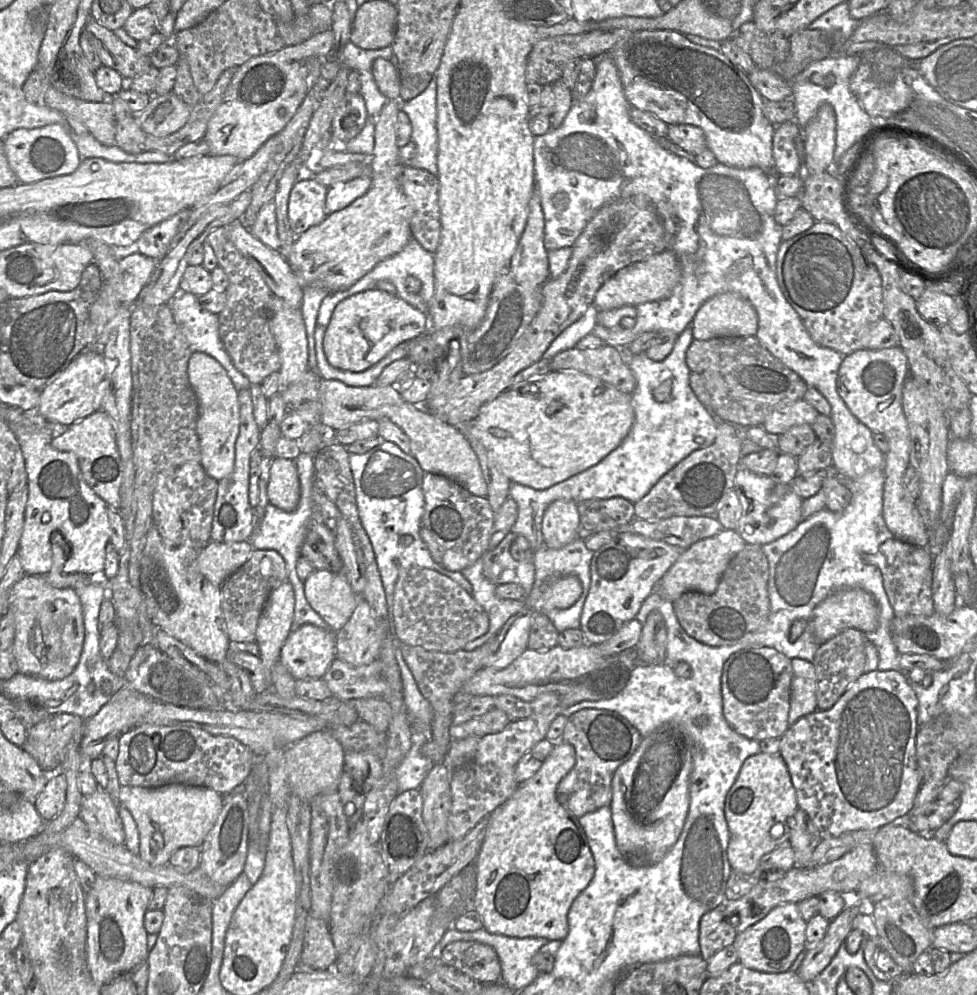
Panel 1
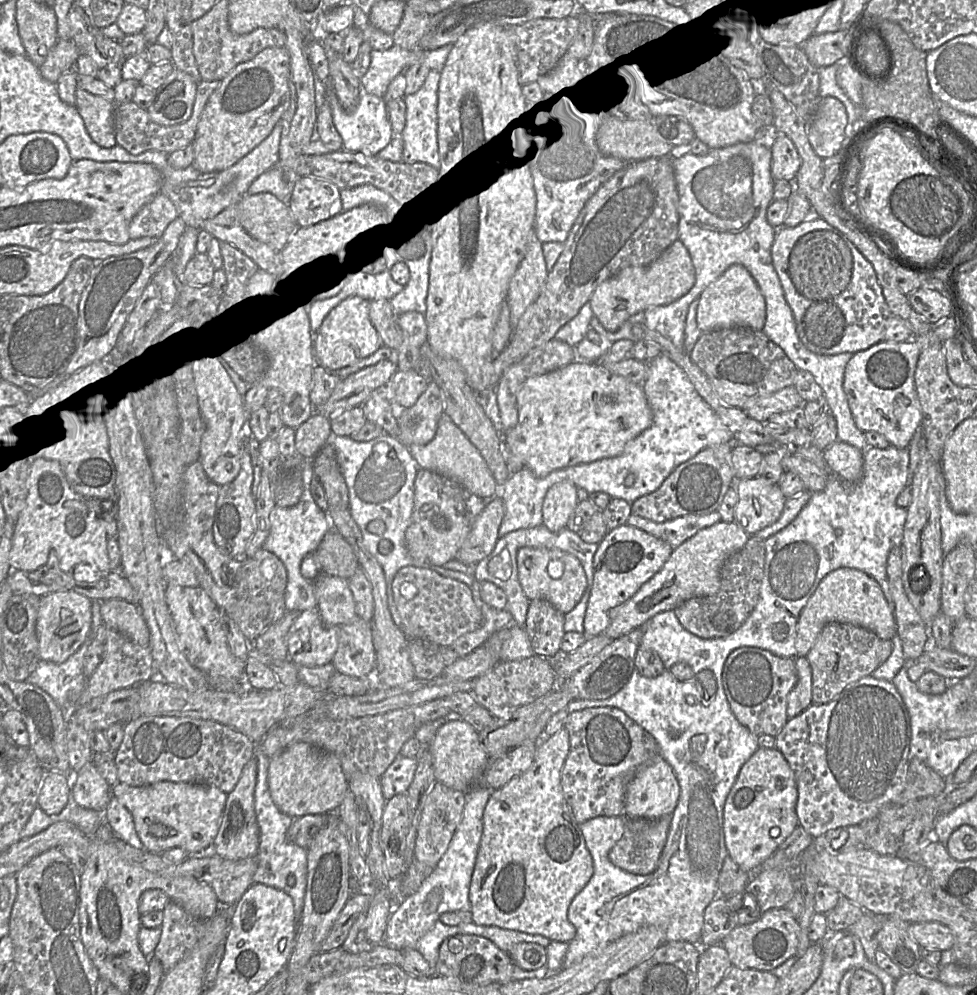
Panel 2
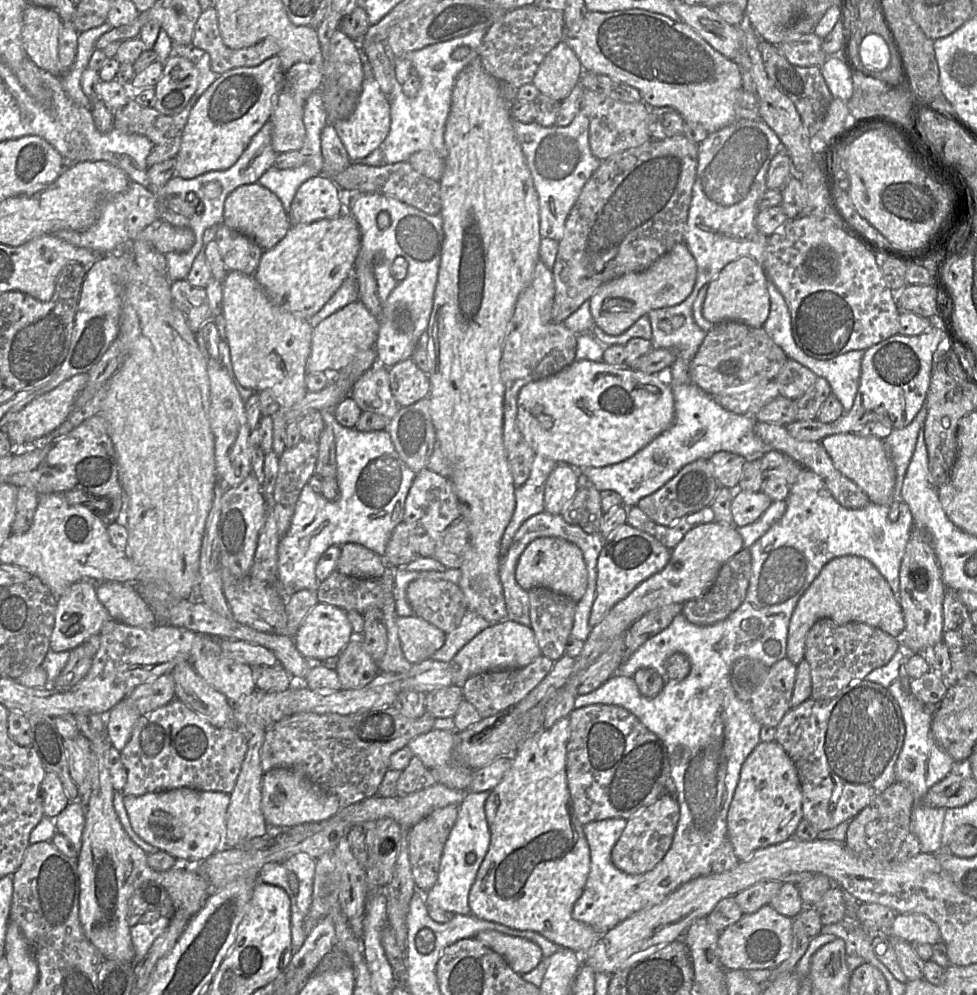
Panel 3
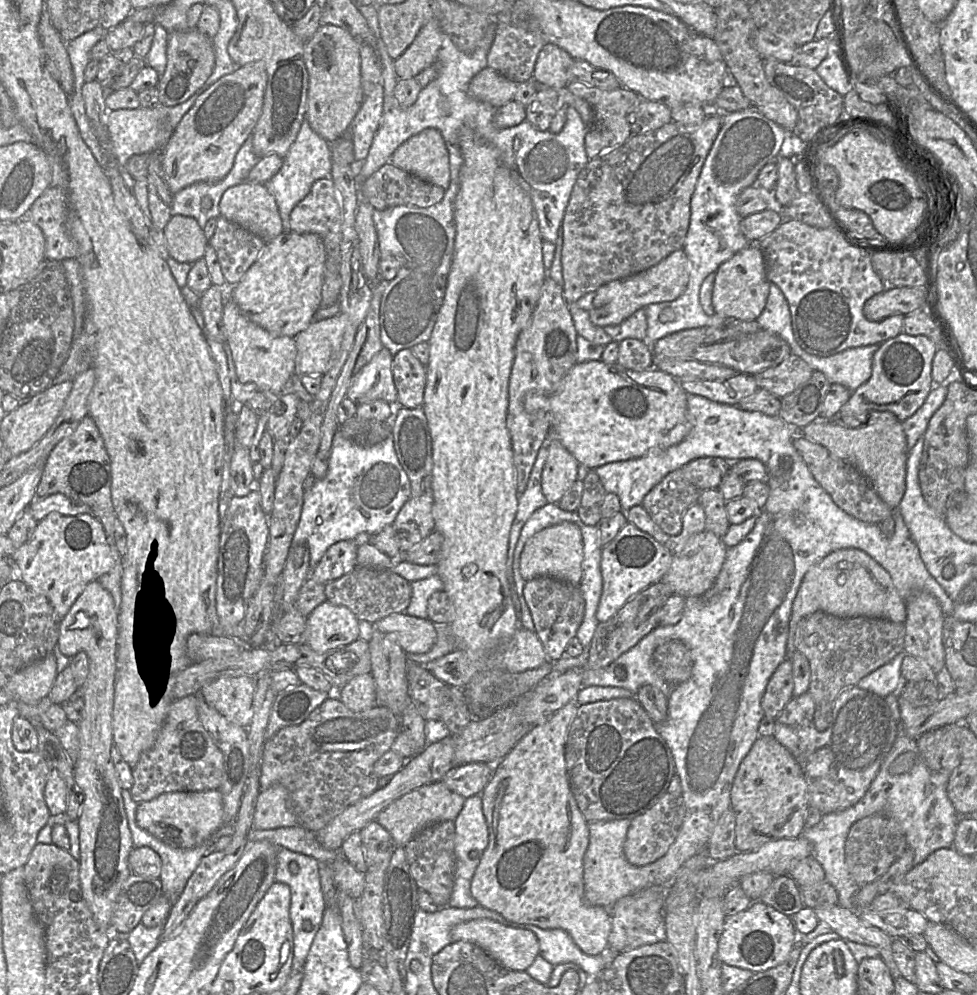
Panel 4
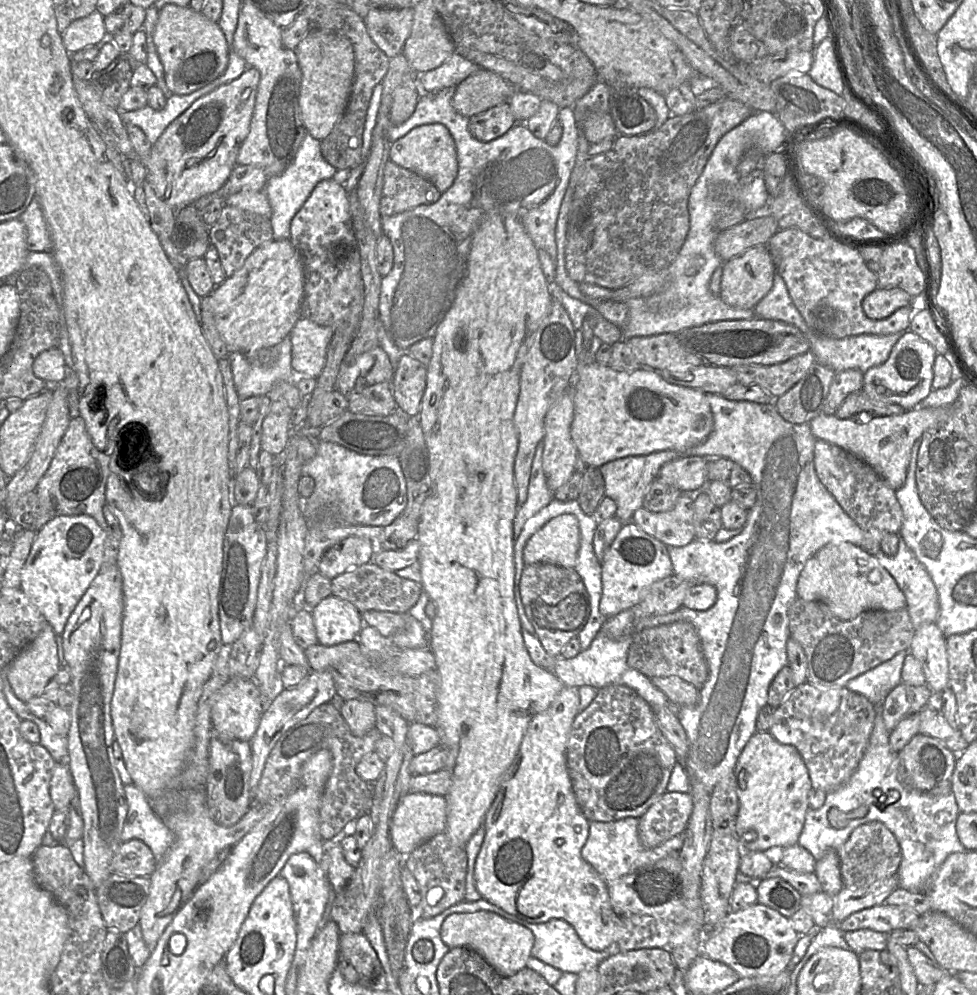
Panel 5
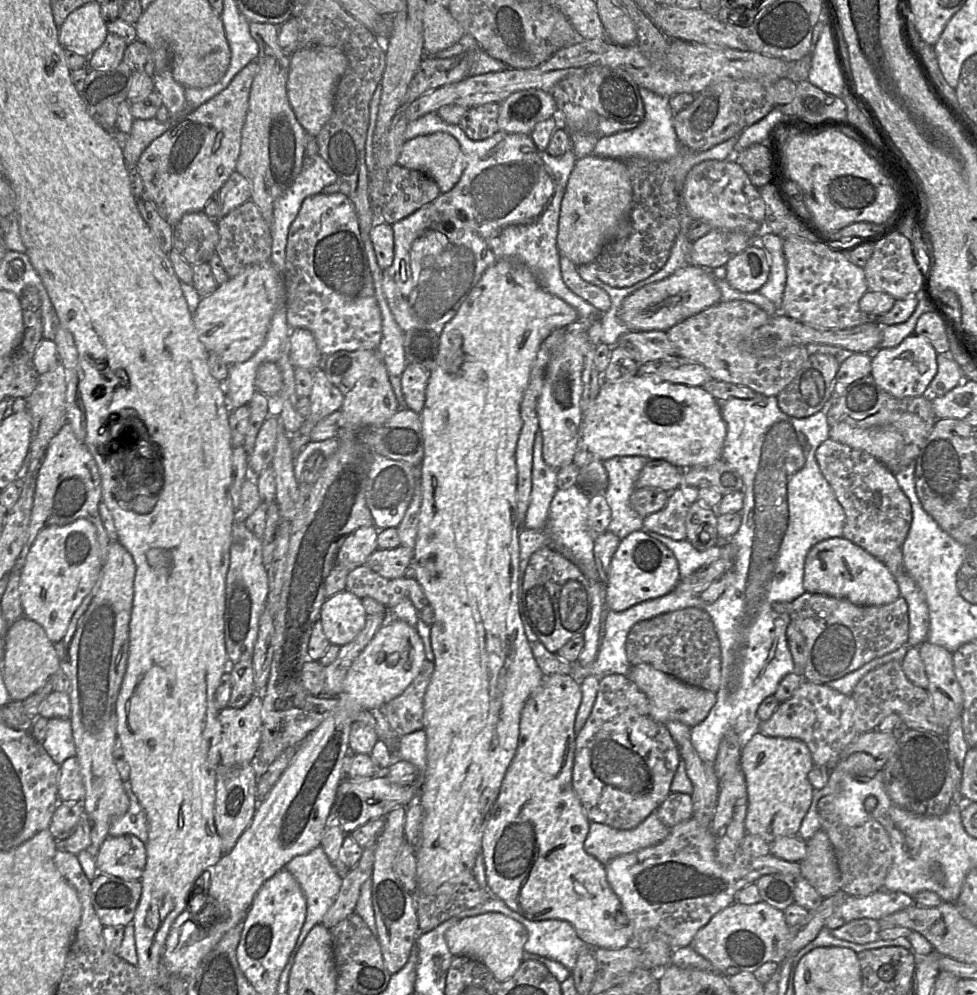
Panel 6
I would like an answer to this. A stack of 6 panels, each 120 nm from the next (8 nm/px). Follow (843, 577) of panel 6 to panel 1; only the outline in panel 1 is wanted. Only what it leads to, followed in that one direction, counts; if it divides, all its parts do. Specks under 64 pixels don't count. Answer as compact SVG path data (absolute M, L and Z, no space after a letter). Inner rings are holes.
M854 588L834 593L813 610L810 627L825 642L847 628L871 633L878 626L878 610L873 596Z

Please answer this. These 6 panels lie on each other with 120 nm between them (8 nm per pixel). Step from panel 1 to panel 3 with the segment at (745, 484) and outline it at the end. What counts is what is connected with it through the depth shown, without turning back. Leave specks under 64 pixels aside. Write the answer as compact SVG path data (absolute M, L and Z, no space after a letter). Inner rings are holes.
M736 489L731 501L732 524L742 527L755 522L772 504L763 492L748 492Z

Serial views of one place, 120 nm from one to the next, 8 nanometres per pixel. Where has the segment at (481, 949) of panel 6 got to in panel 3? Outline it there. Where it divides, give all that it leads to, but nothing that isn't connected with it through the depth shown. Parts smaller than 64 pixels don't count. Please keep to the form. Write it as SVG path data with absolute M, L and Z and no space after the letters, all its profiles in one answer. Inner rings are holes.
M494 930L481 931L475 937L501 955L519 975L532 971L544 959L541 947L526 938Z

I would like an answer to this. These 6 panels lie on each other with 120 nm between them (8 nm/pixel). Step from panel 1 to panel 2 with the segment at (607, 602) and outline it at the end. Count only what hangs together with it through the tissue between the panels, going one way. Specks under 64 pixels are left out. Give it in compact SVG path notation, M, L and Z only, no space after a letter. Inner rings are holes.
M628 523L609 531L594 556L594 580L584 619L584 633L588 637L603 634L609 626L610 610L630 599L663 567L673 550L665 541Z

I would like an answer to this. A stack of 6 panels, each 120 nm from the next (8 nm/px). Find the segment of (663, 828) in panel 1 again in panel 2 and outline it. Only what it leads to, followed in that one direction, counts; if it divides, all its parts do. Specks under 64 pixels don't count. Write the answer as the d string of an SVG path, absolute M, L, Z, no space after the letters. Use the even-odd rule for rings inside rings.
M658 756L643 766L627 786L625 795L625 817L627 819L657 819L671 816L680 797L680 786L670 764Z

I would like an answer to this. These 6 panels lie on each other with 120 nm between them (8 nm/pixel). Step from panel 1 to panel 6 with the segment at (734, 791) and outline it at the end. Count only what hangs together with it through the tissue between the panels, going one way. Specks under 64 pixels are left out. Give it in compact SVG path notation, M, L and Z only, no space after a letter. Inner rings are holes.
M758 728L745 738L739 768L745 776L748 796L746 833L759 836L769 844L779 837L798 833L814 794L808 779L813 765L809 748L801 740L767 736Z

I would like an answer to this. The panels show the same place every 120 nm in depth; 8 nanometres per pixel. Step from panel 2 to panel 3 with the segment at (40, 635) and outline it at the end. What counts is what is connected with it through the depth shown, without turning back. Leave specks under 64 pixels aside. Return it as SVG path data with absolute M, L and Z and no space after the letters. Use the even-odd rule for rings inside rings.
M90 581L73 584L57 599L55 624L50 637L50 650L54 652L72 651L93 635L100 634L110 615L97 598L97 585Z

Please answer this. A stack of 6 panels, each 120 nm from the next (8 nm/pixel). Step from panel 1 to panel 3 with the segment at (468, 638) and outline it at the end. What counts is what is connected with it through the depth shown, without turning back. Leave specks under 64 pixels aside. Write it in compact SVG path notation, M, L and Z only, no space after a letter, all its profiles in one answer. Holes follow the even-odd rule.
M416 579L408 585L406 596L415 616L423 618L445 634L456 629L468 611L461 588L450 581Z

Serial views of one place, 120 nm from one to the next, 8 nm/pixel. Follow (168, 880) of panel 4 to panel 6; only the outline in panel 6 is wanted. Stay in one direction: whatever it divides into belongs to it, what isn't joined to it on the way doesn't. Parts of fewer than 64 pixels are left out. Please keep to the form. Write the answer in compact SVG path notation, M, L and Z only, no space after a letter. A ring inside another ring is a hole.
M130 781L123 782L123 787L129 798L129 808L124 815L112 820L109 835L113 837L126 834L134 835L146 846L148 841L148 819L146 813L133 792Z

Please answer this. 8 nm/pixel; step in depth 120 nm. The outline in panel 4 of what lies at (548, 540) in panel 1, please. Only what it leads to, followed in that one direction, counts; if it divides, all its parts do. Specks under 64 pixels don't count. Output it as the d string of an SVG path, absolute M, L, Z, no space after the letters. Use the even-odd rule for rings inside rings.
M551 429L545 446L548 450L548 456L542 471L542 491L548 503L558 503L577 480L579 462L562 445Z

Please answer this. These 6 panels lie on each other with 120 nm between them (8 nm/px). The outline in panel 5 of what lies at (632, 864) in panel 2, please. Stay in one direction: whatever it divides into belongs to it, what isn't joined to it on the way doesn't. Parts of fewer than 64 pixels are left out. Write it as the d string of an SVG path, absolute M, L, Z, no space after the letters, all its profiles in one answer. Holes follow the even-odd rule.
M666 791L639 818L638 837L648 849L655 848L669 839L682 835L693 808L690 793Z

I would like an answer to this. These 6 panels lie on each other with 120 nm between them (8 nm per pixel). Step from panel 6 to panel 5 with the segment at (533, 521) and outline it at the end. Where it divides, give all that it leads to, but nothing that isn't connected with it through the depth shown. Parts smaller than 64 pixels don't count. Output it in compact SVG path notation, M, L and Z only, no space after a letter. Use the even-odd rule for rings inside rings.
M541 440L537 444L532 462L527 500L519 506L514 519L513 536L515 540L518 539L527 520L547 506L554 498L554 492L549 489L543 470L543 448L544 442Z

